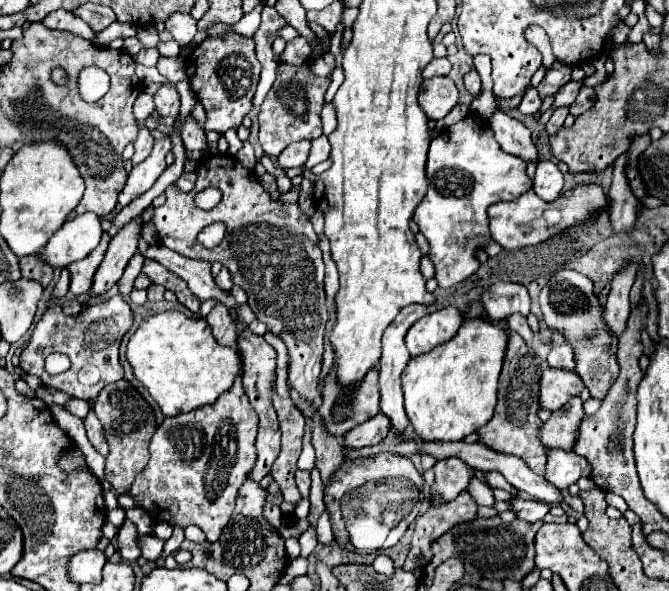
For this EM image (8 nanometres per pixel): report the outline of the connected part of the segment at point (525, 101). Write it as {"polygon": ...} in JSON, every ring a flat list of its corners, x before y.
{"polygon":[[530,87,530,89,526,91,526,95,522,97,522,101,520,101,520,105,518,105,518,111,524,113,524,115,532,115,532,113,536,113,536,111,540,109,540,105,542,105,542,101,540,101,540,97,538,97,538,91]]}

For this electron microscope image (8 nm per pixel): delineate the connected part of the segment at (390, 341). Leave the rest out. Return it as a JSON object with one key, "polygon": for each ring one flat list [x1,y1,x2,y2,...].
{"polygon":[[408,305,404,307,404,311,400,311,400,315,396,315,396,319,386,327,384,335,382,335,382,357,380,357,380,411,384,415,388,415,392,419,392,427,402,431,408,425,408,417,404,413,404,393,402,393,402,383,400,383,400,375,406,369,408,361,410,361,410,353,404,345,404,335,406,331,414,325,414,321,418,321,420,317,424,317,428,313,426,305]]}

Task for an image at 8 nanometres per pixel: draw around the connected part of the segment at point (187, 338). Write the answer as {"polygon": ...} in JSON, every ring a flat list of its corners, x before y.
{"polygon":[[180,311,156,313,144,321,128,343,128,361,134,375,150,391,162,413,172,417,214,403,242,375,240,355,232,347,216,343,204,319,186,317]]}

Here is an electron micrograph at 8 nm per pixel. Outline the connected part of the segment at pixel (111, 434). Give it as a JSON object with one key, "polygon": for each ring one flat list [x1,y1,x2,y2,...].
{"polygon":[[120,379,104,387,100,395,94,399,92,409,100,419,106,433,106,441,110,445,110,455,106,459,106,469,104,469,106,481,112,483,118,495,122,495,124,491,128,491,128,487,132,485,132,479,146,467,150,459,148,443,158,427,154,411,148,405,148,401,136,391,136,387,132,387,126,379]]}

